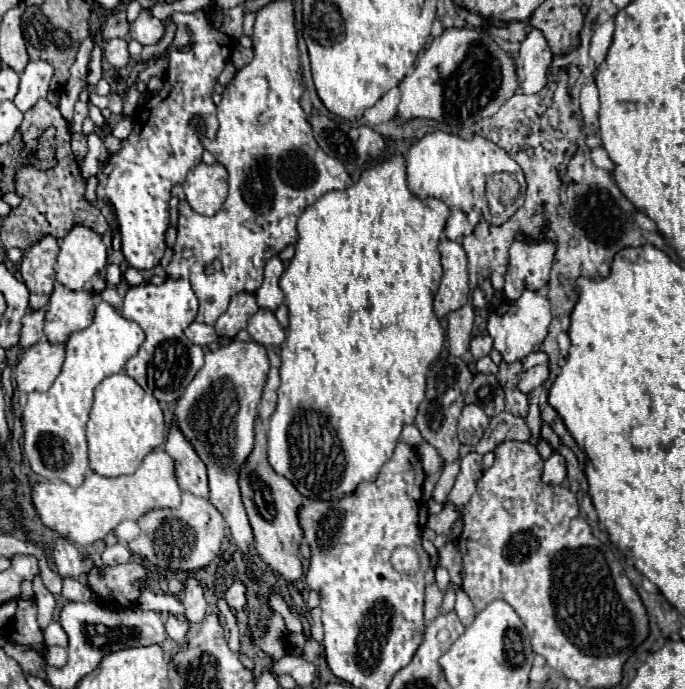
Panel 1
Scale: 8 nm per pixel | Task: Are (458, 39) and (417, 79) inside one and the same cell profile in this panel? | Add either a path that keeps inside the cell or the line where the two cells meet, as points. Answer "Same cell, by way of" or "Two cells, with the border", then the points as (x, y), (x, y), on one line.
Same cell, by way of (431, 56)

